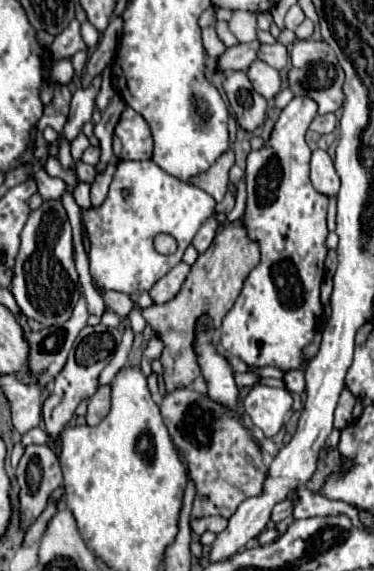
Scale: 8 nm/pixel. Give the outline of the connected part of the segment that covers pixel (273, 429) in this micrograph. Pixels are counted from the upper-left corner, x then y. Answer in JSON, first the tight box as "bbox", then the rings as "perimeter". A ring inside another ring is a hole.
{"bbox":[243,385,293,437],"perimeter":[[[255,385],[243,399],[247,417],[265,433],[265,437],[279,433],[291,405],[293,399],[287,389],[275,389],[267,385]]]}

